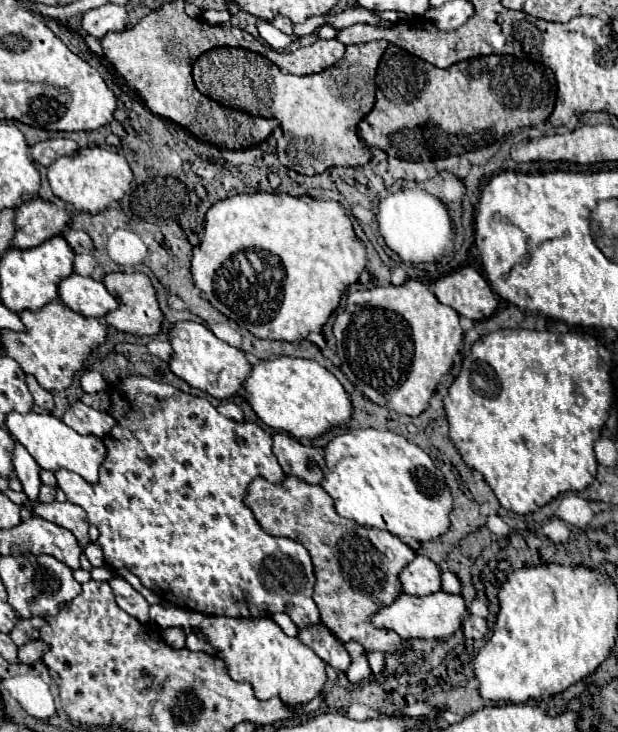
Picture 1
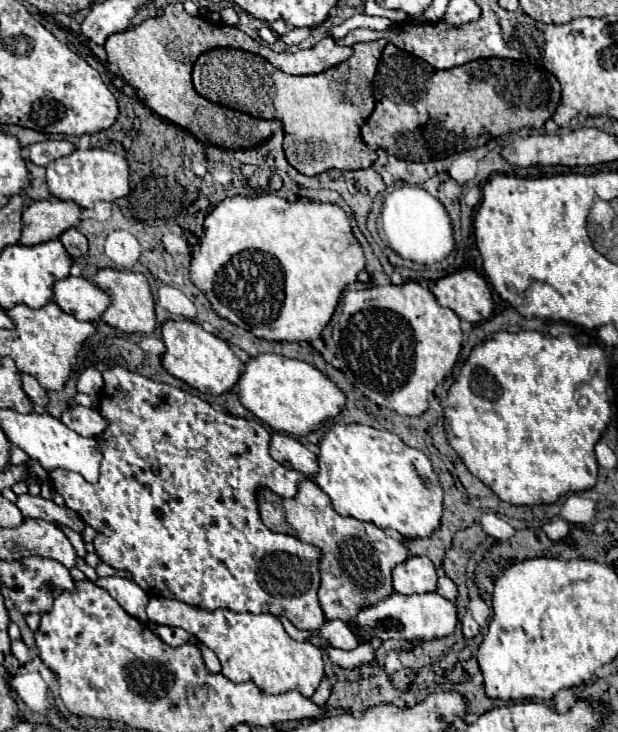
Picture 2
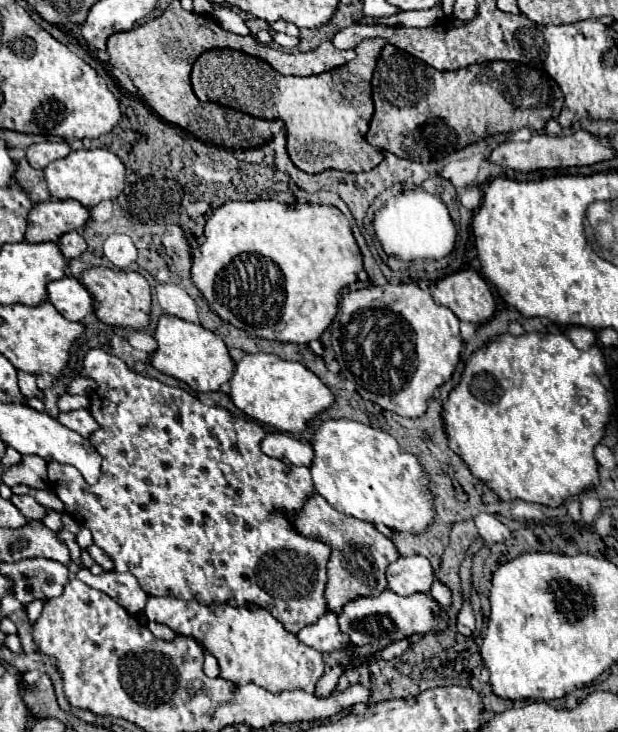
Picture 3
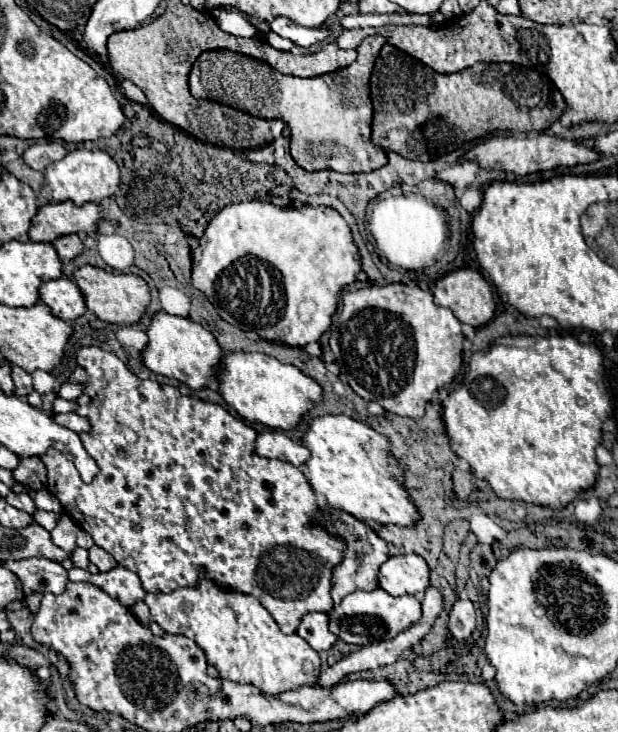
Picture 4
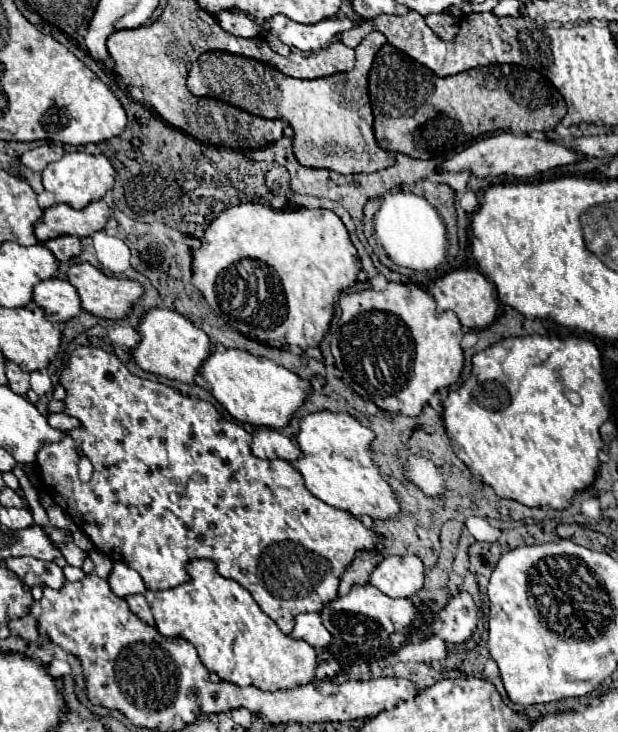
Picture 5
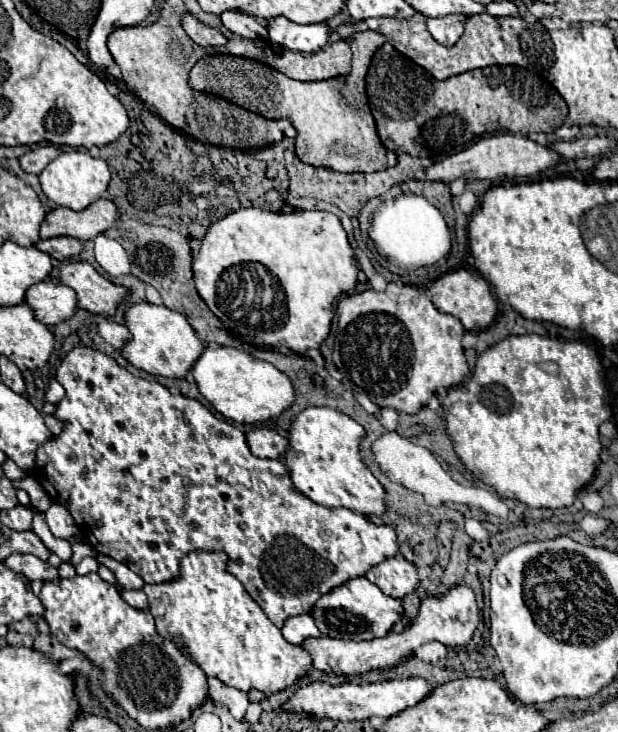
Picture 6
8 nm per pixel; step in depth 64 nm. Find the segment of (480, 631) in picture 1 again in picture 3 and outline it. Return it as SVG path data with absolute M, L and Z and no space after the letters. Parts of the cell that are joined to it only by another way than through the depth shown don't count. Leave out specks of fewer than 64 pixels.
M464 602L458 618L456 618L456 624L458 624L458 632L462 636L472 636L474 628L476 628L476 620L474 620L474 614L472 614L472 608L468 602Z

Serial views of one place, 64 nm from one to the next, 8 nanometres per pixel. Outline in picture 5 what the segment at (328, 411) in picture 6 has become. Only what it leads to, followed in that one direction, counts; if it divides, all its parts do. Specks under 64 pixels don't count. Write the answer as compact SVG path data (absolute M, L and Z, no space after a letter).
M314 412L308 414L298 432L298 444L304 452L302 460L294 462L294 468L304 476L306 488L326 502L328 506L346 510L358 518L370 516L372 520L390 520L400 512L398 496L392 486L380 476L376 462L372 460L370 444L374 432L362 426L350 414Z

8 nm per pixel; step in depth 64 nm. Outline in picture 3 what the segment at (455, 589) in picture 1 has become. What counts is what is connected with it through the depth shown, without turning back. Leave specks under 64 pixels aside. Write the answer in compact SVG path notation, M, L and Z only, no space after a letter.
M436 580L434 584L432 584L432 590L428 592L436 602L440 602L442 604L442 608L448 608L450 604L452 604L452 592L450 592L450 588L446 588L446 584L442 584L440 580Z

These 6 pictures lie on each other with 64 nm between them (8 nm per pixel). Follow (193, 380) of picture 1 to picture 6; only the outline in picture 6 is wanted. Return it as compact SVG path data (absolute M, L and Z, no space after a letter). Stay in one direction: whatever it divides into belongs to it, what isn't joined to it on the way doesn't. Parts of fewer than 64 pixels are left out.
M148 302L134 304L126 310L126 326L132 332L132 340L124 344L122 356L136 368L156 376L186 378L186 374L194 366L194 360L198 360L204 348L204 342L198 338L188 320L166 306L154 306Z

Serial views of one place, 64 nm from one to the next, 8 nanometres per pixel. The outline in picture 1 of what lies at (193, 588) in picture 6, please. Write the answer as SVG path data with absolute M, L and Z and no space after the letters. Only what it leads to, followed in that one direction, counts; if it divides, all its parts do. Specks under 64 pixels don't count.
M164 602L150 606L150 620L160 628L200 628L208 642L218 650L218 656L226 662L228 672L238 682L248 682L254 688L258 700L280 698L284 704L296 706L310 702L320 696L326 684L326 664L316 652L304 646L298 638L286 636L272 618L226 618L226 616L204 616L178 608L176 604Z

